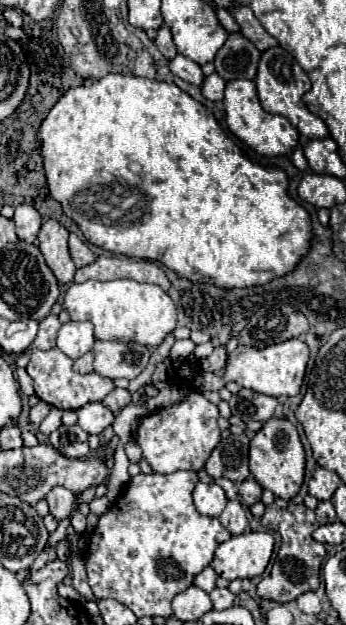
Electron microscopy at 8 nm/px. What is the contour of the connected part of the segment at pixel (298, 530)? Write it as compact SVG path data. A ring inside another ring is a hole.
M275 498L275 502L267 506L267 510L261 518L261 524L269 530L277 530L281 534L283 544L273 562L271 574L257 584L257 594L265 600L285 604L309 590L317 590L319 588L319 568L325 558L325 546L321 542L315 542L311 536L313 530L317 530L317 526L319 526L315 512L305 508L303 504Z

